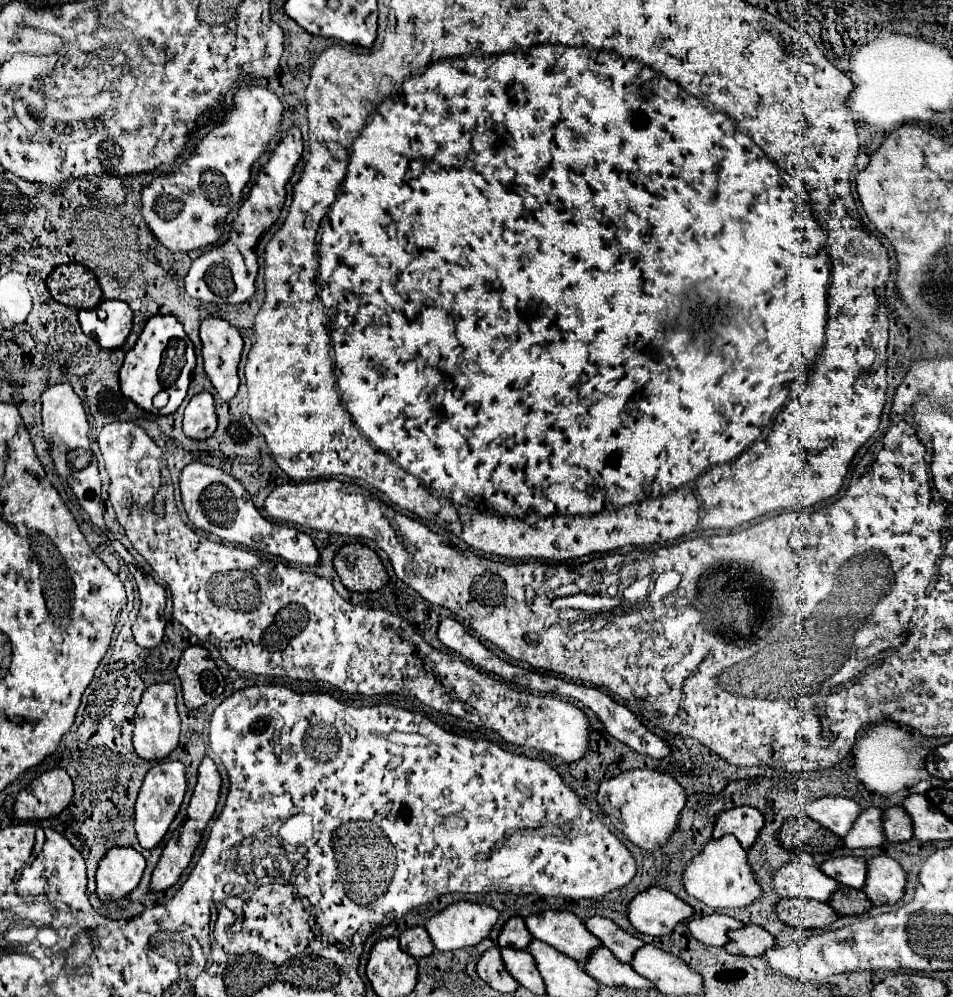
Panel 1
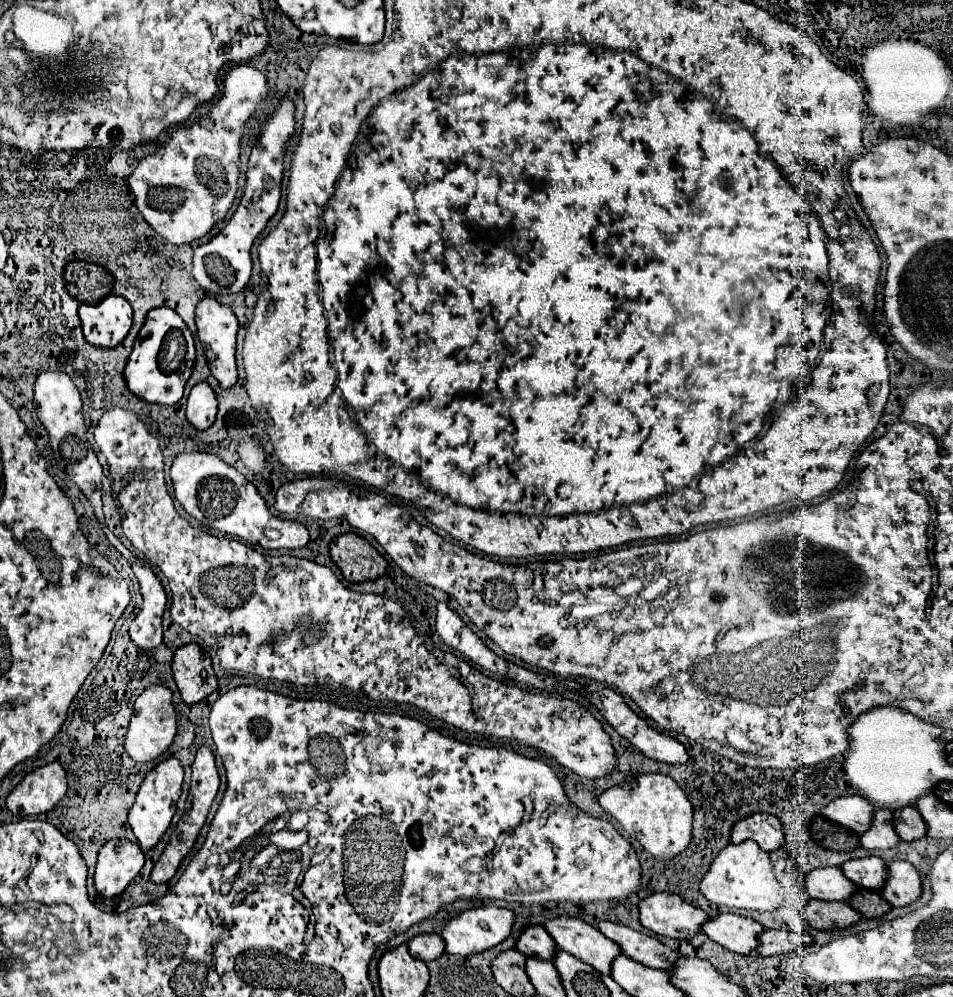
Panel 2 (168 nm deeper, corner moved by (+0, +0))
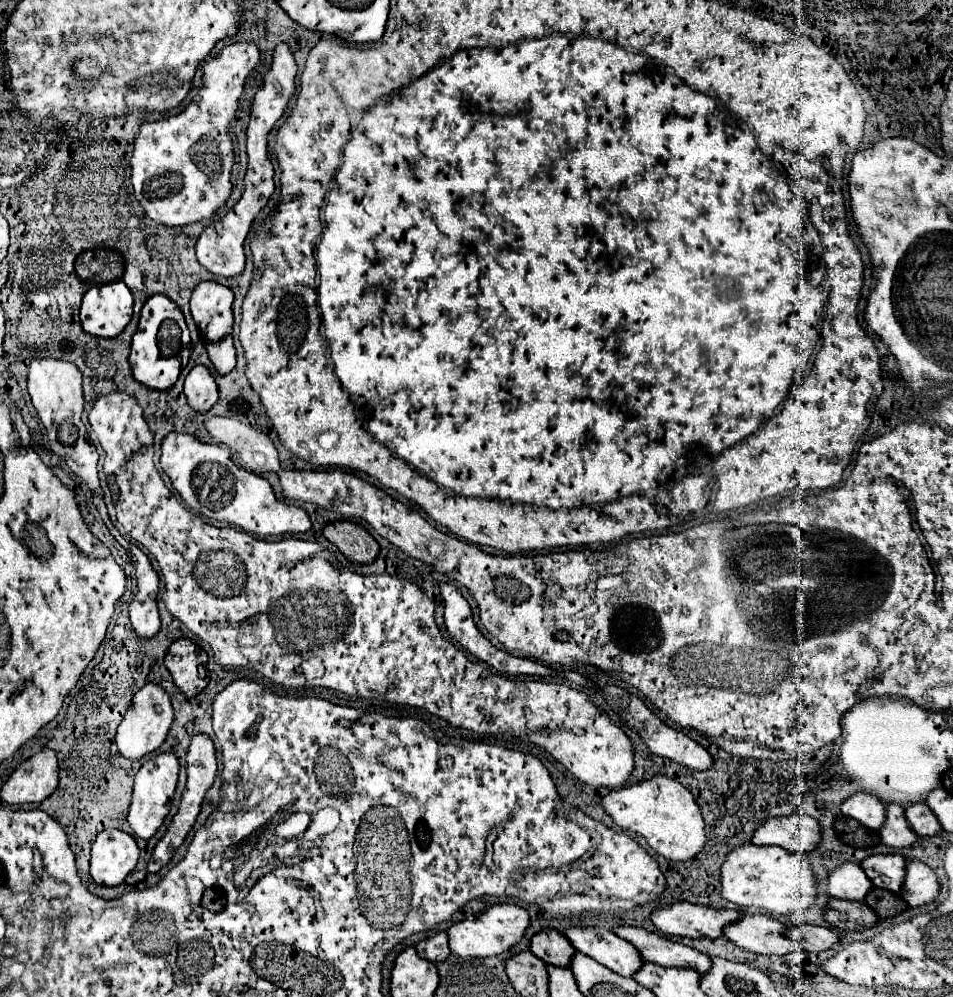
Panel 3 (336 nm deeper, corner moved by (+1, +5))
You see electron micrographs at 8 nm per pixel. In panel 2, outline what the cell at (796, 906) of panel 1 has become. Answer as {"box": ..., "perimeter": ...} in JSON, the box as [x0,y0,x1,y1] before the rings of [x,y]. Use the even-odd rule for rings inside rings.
{"box":[804,900,860,930],"perimeter":[[[808,900],[804,908],[806,920],[816,930],[838,930],[848,928],[860,920],[860,914],[848,906],[848,902],[824,902]]]}

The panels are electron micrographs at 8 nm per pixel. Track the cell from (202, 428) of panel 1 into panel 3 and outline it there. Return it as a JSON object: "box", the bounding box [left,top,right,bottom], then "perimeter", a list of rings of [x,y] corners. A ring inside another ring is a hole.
{"box":[185,365,219,413],"perimeter":[[[195,365],[185,377],[185,395],[187,395],[187,403],[195,411],[205,413],[215,405],[219,391],[213,375],[205,365]]]}

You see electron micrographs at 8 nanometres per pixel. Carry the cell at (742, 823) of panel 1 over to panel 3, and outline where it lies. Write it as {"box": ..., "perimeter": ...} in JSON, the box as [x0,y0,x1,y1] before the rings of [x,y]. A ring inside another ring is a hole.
{"box":[753,815,821,853],"perimeter":[[[791,815],[765,821],[753,835],[755,845],[777,845],[787,851],[809,853],[819,845],[821,827],[813,817]]]}

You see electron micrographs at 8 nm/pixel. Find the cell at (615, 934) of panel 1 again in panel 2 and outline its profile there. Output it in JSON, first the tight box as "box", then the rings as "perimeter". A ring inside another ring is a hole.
{"box":[598,922,678,970],"perimeter":[[[600,922],[598,930],[610,938],[616,940],[620,950],[630,956],[632,960],[648,966],[648,968],[658,968],[658,970],[668,970],[672,968],[672,962],[678,958],[676,952],[672,952],[668,946],[658,942],[656,938],[636,932],[624,924],[618,922]]]}

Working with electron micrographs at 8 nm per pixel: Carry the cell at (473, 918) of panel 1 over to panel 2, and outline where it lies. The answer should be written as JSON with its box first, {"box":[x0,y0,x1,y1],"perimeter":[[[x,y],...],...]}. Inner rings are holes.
{"box":[440,906,514,956],"perimeter":[[[482,906],[482,908],[472,908],[472,910],[466,910],[466,912],[450,918],[448,924],[442,928],[440,936],[446,942],[448,954],[470,956],[470,954],[488,950],[488,948],[500,944],[504,938],[508,938],[510,930],[512,930],[512,922],[514,922],[512,910],[496,908],[496,906]]]}

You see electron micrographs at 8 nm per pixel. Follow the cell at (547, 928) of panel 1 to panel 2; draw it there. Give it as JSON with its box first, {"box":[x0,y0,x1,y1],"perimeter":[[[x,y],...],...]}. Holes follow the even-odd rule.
{"box":[542,916,620,974],"perimeter":[[[558,916],[542,926],[554,938],[560,950],[576,956],[602,974],[610,972],[612,960],[620,954],[620,946],[616,942],[608,940],[600,930],[580,918]]]}

